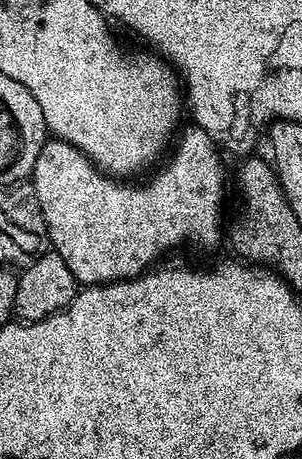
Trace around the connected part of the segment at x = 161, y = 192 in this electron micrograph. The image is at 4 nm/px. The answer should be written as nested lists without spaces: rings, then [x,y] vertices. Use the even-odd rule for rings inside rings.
[[[191,124],[189,128],[183,128],[177,134],[169,154],[170,162],[166,166],[163,164],[155,177],[147,176],[143,185],[130,185],[134,183],[103,173],[76,146],[66,141],[50,139],[43,145],[32,174],[34,193],[38,196],[36,205],[44,215],[46,235],[53,252],[68,263],[68,271],[72,271],[79,286],[108,285],[111,281],[128,281],[131,277],[138,277],[155,263],[161,262],[169,249],[185,241],[191,241],[194,245],[214,245],[221,237],[223,240],[222,200],[226,197],[223,154],[199,125]]]

